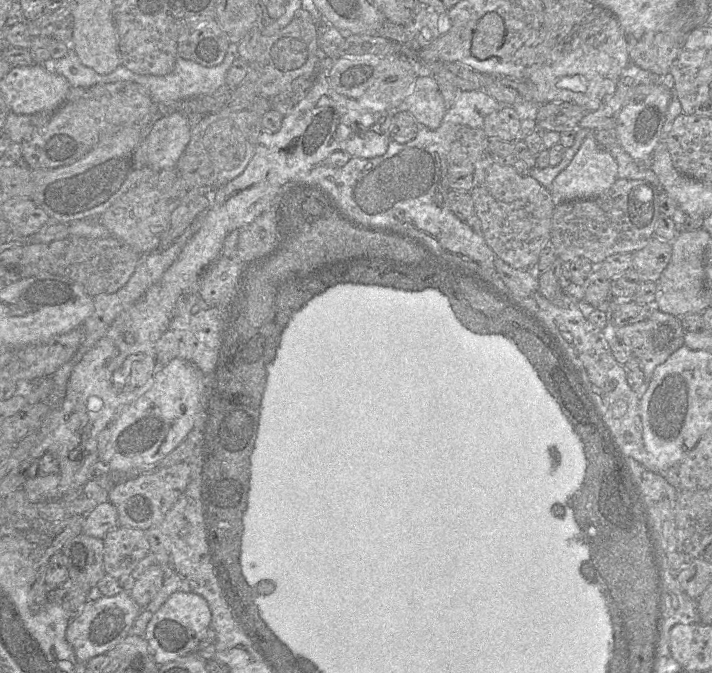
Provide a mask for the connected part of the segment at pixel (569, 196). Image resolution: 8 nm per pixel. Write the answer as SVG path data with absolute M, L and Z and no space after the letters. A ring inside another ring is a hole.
M593 131L586 136L570 164L554 179L551 195L555 207L569 200L597 197L607 191L616 179L617 163L607 150L598 145Z

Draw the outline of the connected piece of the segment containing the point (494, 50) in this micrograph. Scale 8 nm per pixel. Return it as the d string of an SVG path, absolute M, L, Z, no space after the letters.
M495 12L486 13L477 23L471 43L471 53L479 60L486 60L498 54L503 43L505 25Z

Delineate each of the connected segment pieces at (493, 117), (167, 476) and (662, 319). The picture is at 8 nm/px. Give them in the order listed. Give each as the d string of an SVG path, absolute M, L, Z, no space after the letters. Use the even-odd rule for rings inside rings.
M502 105L485 117L483 129L488 137L513 143L522 137L521 122L514 107Z
M180 462L114 484L109 490L108 500L117 511L118 526L146 531L158 524L184 492L190 474L188 463Z
M656 307L652 308L649 317L643 321L624 327L616 327L609 322L603 332L606 334L609 345L611 336L616 336L628 345L633 354L641 360L641 369L644 372L645 381L636 391L639 399L648 389L655 368L664 363L671 354L684 345L686 333L681 323L681 317L664 313Z

